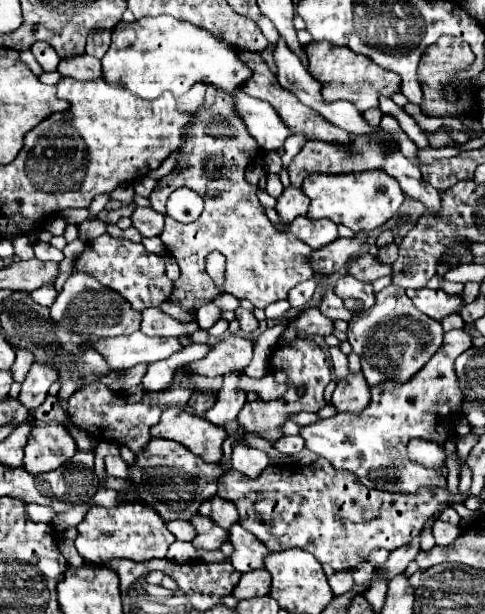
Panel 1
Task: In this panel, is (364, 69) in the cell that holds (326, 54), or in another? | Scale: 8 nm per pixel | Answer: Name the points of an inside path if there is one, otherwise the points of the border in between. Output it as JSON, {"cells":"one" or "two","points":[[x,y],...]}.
{"cells":"one","points":[[342,70]]}

